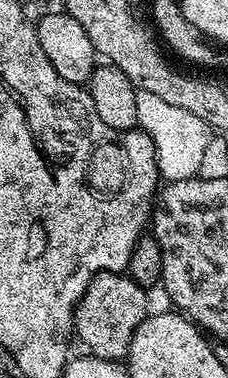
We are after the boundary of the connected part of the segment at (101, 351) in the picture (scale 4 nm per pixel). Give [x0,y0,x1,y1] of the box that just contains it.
[74,272,149,362]

